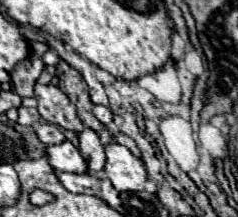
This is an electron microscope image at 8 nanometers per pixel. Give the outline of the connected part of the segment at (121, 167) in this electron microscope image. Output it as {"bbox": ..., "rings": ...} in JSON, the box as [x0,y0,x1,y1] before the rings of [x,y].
{"bbox":[105,143,147,191],"rings":[[[111,143],[105,147],[105,173],[117,191],[143,191],[147,181],[145,163],[127,147]]]}

